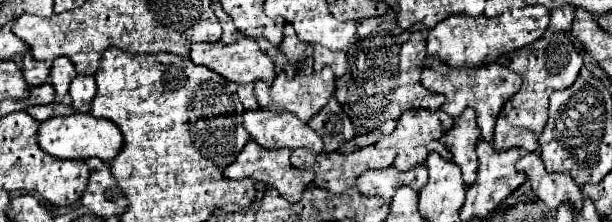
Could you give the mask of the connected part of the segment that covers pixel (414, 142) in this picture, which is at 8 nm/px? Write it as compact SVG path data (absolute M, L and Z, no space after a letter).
M407 110L401 120L397 122L395 132L389 136L391 146L397 150L395 168L397 170L411 170L417 164L423 164L431 152L439 152L445 160L451 160L451 152L439 142L441 136L453 126L453 118L441 110L429 112L429 110Z

